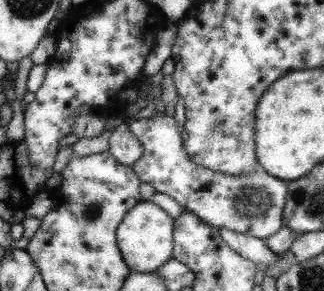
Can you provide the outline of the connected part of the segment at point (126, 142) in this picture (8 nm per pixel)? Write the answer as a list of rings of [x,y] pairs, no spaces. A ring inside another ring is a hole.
[[[125,124],[107,132],[105,138],[107,140],[107,151],[121,165],[127,165],[131,168],[131,165],[143,153],[141,144]]]

